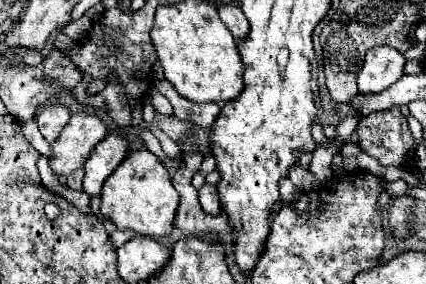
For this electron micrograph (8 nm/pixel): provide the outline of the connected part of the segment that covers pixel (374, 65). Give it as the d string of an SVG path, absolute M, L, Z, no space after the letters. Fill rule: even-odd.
M377 46L367 52L365 64L357 76L359 94L377 94L395 84L403 76L405 58L387 46Z

